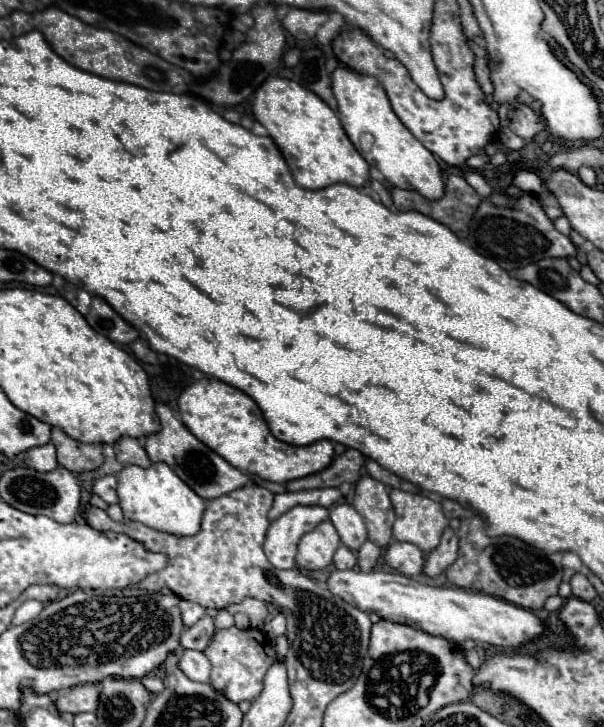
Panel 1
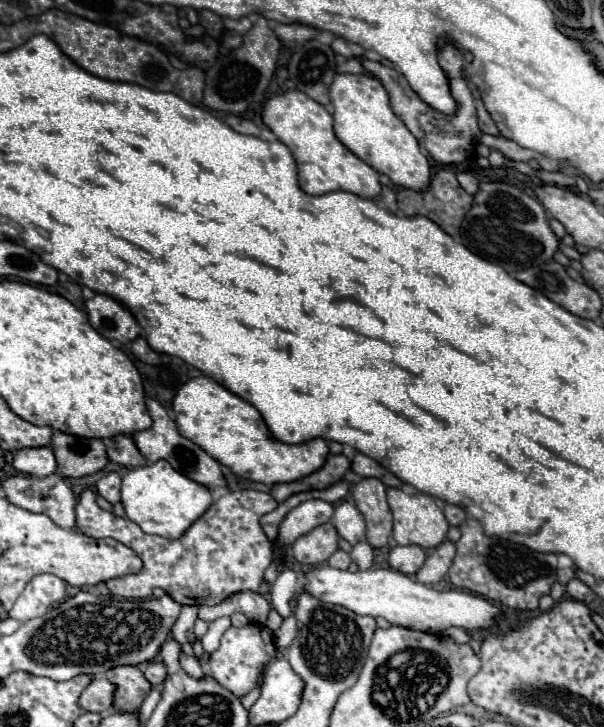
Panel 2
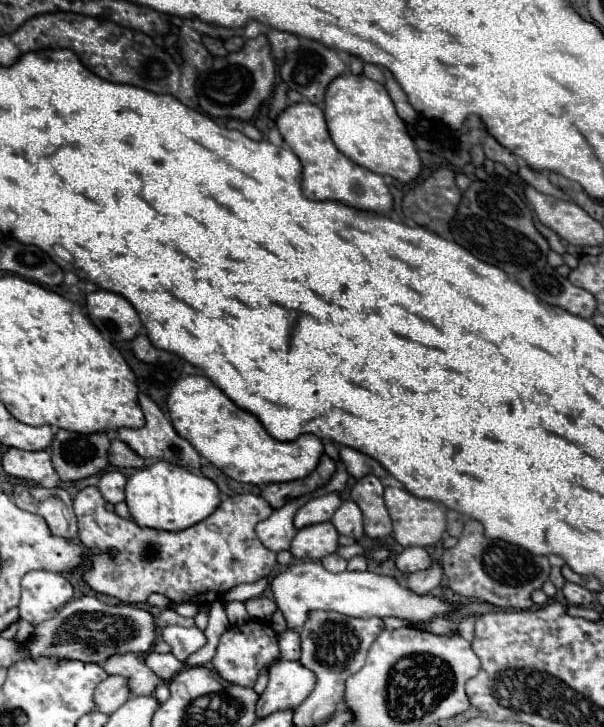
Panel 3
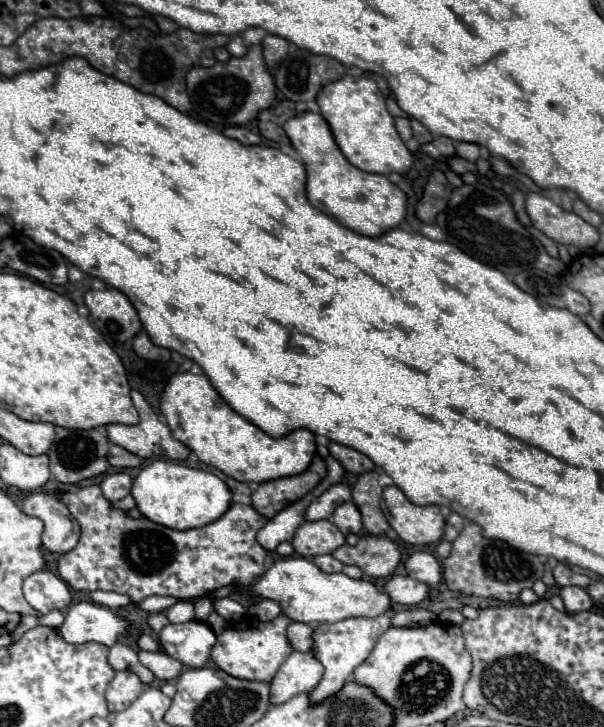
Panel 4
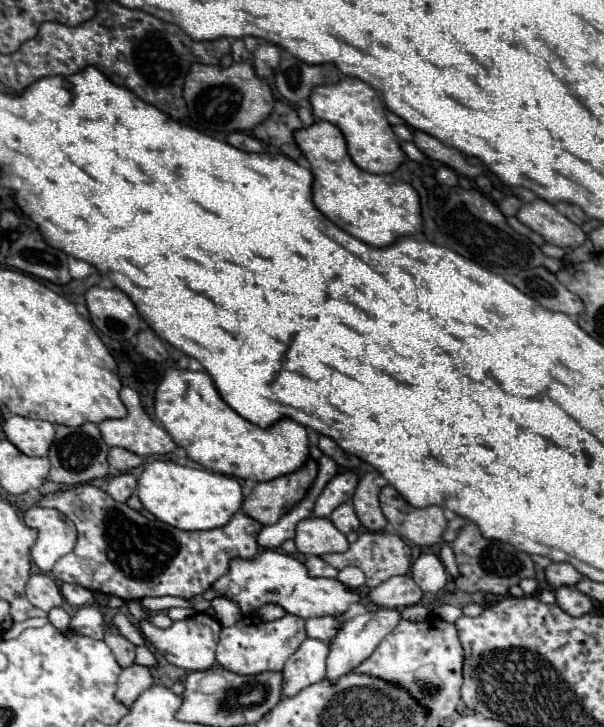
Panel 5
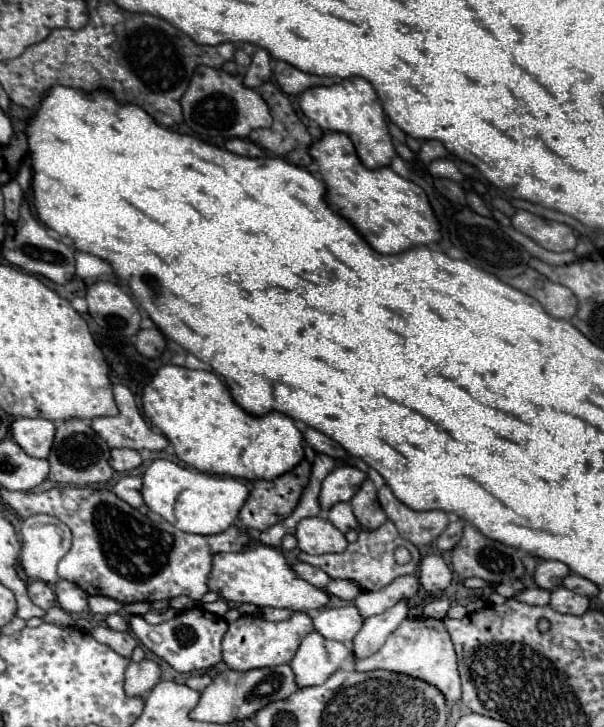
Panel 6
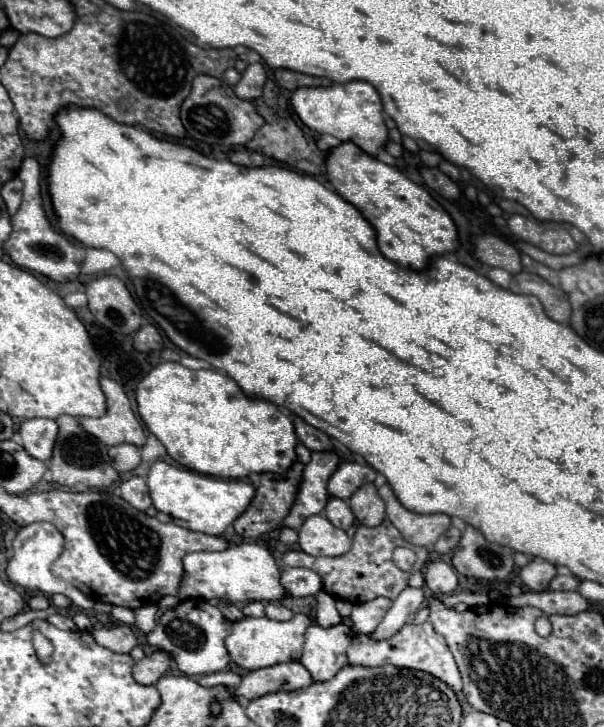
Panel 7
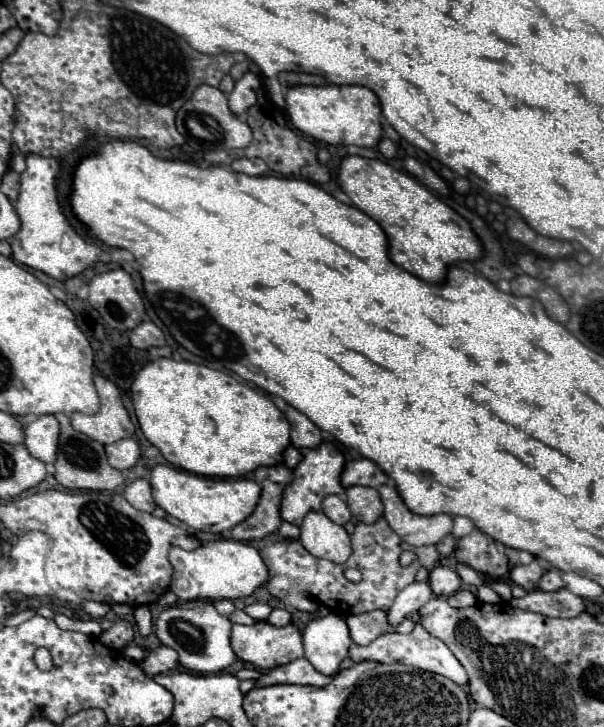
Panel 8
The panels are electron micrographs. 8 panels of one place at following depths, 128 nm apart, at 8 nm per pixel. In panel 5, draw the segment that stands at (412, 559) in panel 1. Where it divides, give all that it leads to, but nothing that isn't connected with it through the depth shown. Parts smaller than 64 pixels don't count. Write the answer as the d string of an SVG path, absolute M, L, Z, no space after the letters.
M420 554L412 564L412 578L424 592L438 592L448 580L448 572L438 556Z

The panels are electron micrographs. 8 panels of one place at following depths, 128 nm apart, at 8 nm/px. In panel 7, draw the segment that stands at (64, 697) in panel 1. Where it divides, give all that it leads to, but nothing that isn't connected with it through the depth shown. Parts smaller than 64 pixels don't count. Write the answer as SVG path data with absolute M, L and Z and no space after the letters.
M156 650L150 656L136 662L132 674L138 684L150 686L150 684L156 684L156 680L160 680L160 676L164 676L168 666L170 666L170 654L166 654L164 650Z

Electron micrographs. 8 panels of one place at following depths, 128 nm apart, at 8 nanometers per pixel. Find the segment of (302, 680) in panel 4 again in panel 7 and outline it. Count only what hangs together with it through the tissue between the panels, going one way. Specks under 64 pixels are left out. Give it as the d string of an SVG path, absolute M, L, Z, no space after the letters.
M310 624L300 662L308 668L316 682L330 680L340 668L344 668L350 640L352 630L346 624L336 624L330 628Z

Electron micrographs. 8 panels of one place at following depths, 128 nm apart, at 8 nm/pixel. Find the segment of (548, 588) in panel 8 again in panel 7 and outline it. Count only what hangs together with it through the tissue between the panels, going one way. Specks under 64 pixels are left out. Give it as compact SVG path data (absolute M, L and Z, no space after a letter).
M568 574L568 576L554 576L550 588L552 590L576 590L578 588L578 580L572 574Z

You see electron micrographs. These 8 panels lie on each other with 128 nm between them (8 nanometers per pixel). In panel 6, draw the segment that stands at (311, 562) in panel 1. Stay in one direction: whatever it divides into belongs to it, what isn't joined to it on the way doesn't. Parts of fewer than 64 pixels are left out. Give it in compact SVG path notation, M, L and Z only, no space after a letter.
M304 518L296 530L298 548L306 554L338 554L348 546L344 534L326 518Z

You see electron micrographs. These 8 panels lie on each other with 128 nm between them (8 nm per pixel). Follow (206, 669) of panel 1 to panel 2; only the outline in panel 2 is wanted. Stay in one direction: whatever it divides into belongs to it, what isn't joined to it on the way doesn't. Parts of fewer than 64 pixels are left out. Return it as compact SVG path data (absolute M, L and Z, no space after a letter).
M184 654L180 664L184 666L184 670L186 670L188 674L192 674L192 676L196 676L196 678L202 678L202 676L204 676L204 672L202 672L200 662L198 662L198 658L196 658L196 656L188 656L188 654Z

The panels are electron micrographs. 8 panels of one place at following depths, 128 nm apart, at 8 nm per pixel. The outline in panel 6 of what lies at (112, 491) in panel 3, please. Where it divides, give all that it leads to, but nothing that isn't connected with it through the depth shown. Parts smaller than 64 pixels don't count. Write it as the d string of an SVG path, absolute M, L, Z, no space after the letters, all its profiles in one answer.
M124 476L114 486L116 496L120 496L120 500L128 502L134 508L140 508L144 504L140 490L142 490L142 478L138 478L138 476Z

